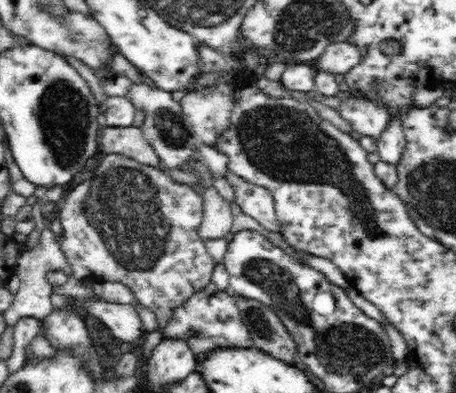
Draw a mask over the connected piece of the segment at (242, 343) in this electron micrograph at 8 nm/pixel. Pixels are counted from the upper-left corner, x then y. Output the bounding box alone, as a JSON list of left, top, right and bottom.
[163,282,255,362]

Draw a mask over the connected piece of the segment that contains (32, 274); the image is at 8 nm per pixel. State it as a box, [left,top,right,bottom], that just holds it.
[3,200,72,326]

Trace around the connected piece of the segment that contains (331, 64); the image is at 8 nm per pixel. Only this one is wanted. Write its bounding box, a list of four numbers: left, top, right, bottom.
[312,43,362,74]

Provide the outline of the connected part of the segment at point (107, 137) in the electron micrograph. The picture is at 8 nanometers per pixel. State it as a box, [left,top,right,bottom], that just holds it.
[100,126,160,167]

